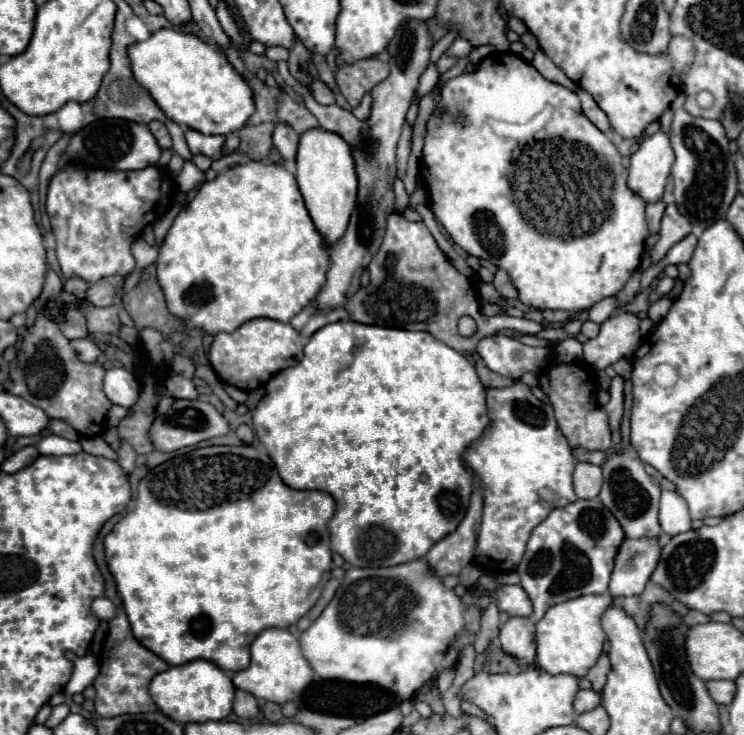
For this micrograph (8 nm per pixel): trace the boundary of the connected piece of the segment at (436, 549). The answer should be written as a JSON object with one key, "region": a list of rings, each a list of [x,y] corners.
{"region":[[[473,478],[475,492],[471,496],[471,506],[467,516],[457,526],[457,530],[445,536],[441,542],[435,542],[431,550],[425,554],[425,562],[435,572],[435,576],[459,576],[459,572],[473,560],[475,556],[475,542],[481,524],[481,508],[483,508],[483,494],[479,488],[479,480]]]}

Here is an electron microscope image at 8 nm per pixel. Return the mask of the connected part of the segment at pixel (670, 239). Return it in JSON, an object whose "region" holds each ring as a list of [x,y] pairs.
{"region":[[[667,204],[665,214],[663,214],[663,222],[661,222],[661,230],[659,230],[659,240],[649,250],[651,264],[657,264],[659,260],[663,260],[665,254],[669,252],[669,248],[673,244],[677,244],[679,240],[683,240],[689,232],[691,232],[689,220],[679,214],[679,210],[675,208],[675,204]]]}

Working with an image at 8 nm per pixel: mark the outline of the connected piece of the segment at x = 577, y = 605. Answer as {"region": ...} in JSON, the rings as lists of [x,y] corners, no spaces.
{"region":[[[593,594],[579,596],[561,604],[551,606],[543,620],[537,622],[537,658],[535,664],[547,674],[571,674],[585,676],[591,666],[595,666],[597,658],[603,652],[605,632],[601,628],[601,614],[611,606],[609,594]]]}

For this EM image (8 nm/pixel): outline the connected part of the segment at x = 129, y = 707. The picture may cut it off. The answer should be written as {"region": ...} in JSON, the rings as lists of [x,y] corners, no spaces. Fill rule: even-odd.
{"region":[[[119,600],[117,604],[117,616],[109,622],[109,634],[105,640],[103,656],[101,656],[101,670],[95,678],[93,686],[97,690],[95,696],[95,714],[99,718],[113,718],[121,714],[137,714],[137,712],[155,712],[155,704],[147,692],[149,682],[155,674],[165,672],[169,668],[167,662],[163,662],[159,656],[155,656],[151,650],[143,648],[131,634],[129,620],[123,612],[123,606]],[[111,648],[111,650],[109,650]]]}

